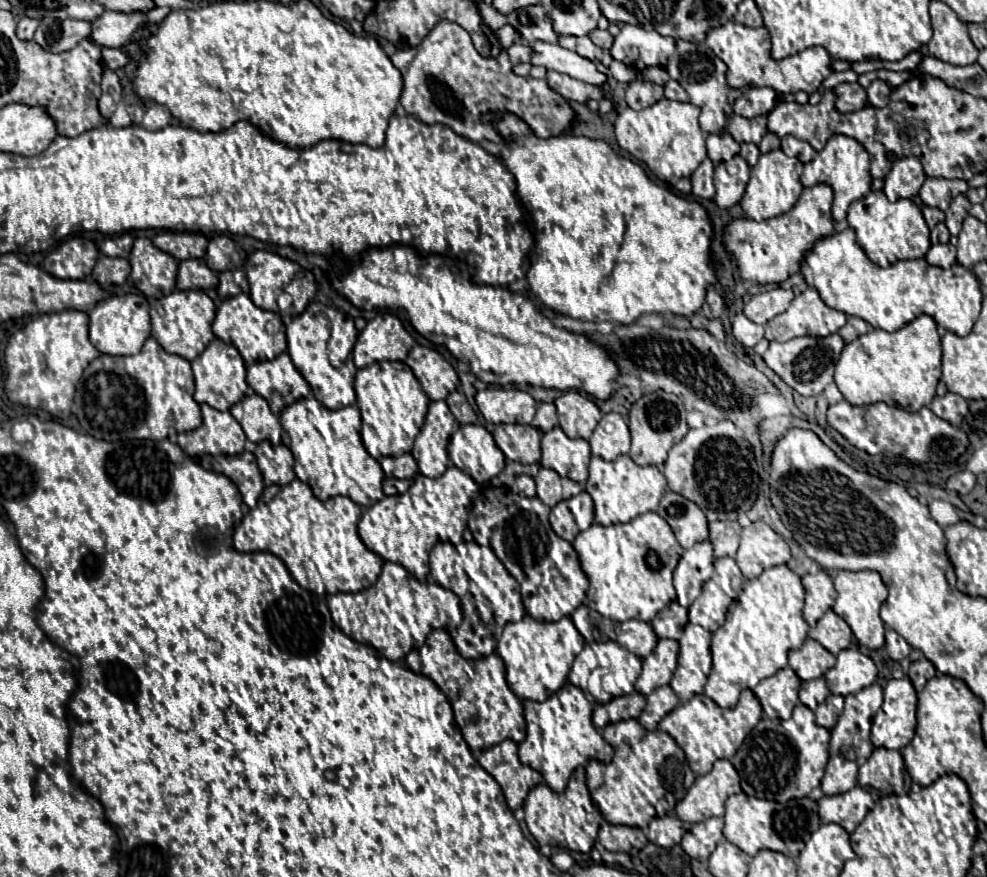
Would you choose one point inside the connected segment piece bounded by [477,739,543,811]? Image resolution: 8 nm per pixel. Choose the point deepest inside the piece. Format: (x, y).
(501, 761)

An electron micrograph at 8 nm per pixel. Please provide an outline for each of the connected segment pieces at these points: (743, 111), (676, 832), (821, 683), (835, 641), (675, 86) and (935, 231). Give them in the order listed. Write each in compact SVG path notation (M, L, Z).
M753 87L753 101L749 101L747 97L739 97L733 103L733 111L737 115L743 115L747 119L751 117L759 117L759 115L767 115L777 99L777 91L771 87Z
M655 817L649 823L647 839L659 847L673 847L681 843L681 837L687 829L687 823L679 817Z
M813 679L813 681L803 681L801 683L801 691L799 691L799 699L803 705L807 705L809 709L815 709L817 705L821 705L829 695L829 689L825 685L825 679Z
M827 611L819 619L819 623L813 629L811 637L815 641L819 641L827 651L837 655L837 651L843 651L851 645L853 633L851 633L851 627L835 611Z
M669 81L669 83L665 85L665 97L667 97L667 99L673 99L673 101L689 101L687 91L685 91L677 81Z
M944 222L938 223L930 232L930 241L932 245L938 243L948 243L950 233Z

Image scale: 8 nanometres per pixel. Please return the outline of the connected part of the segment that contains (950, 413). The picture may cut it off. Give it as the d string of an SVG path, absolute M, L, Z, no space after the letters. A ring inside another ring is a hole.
M947 393L943 397L935 397L929 407L939 419L949 421L951 425L959 425L963 417L969 413L967 401L955 393Z

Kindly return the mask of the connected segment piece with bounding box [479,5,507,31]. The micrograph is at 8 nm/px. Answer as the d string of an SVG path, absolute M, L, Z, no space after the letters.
M483 5L483 7L479 9L479 13L481 13L481 19L483 19L493 31L497 31L497 27L503 27L503 25L507 23L507 17L501 15L499 11L493 11L491 5Z

